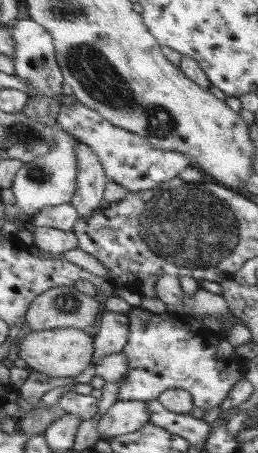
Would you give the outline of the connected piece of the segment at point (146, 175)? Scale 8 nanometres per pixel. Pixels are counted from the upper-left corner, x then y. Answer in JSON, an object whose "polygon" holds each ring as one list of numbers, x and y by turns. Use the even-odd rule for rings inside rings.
{"polygon":[[79,100,74,104,62,105,59,126,79,138,81,142,89,144,95,150,95,154,101,158,109,180,123,184,130,192,155,189,177,178,187,166,197,165,193,155,155,147,146,136,113,124,101,112]]}

